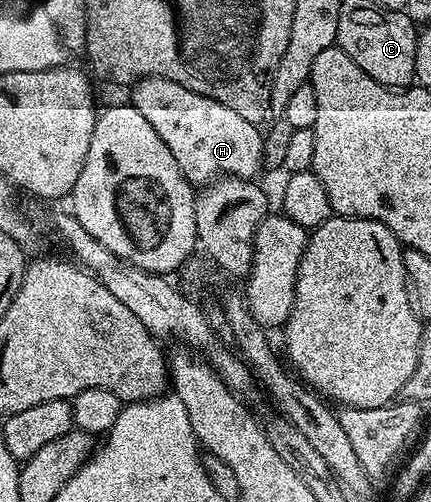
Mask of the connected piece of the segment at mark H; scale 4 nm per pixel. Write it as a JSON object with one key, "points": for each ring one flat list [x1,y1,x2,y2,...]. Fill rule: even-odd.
{"points":[[146,77,138,82,132,86,131,104,155,127,155,135,167,143,190,185,204,187,223,177,258,176,256,173,265,165,265,138,258,126,247,123,231,107,223,107,223,103,215,103,215,99,207,99,171,79]]}

